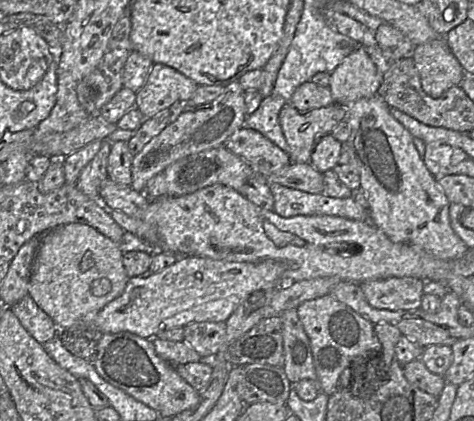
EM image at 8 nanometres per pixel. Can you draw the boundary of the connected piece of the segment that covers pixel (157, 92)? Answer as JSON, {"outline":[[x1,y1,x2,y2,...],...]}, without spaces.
{"outline":[[154,64,146,82,136,92,135,106,145,118,152,118,176,102,188,102,198,84,172,67]]}

